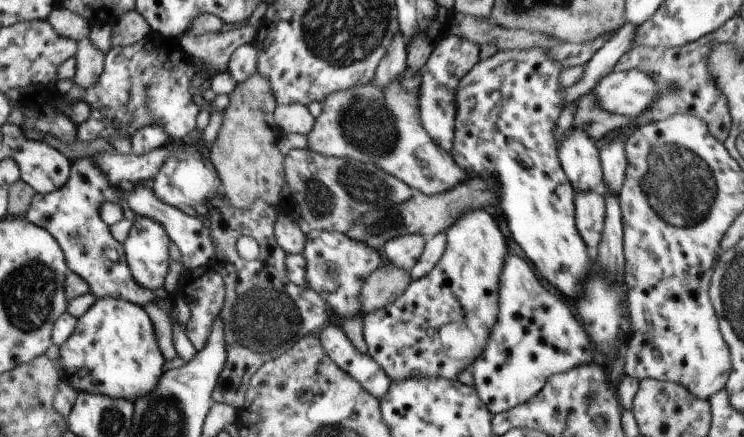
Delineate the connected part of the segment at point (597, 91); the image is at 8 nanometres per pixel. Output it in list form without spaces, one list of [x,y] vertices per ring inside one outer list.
[[[636,69],[612,71],[593,91],[600,108],[632,120],[646,112],[660,96],[658,84],[648,74]]]

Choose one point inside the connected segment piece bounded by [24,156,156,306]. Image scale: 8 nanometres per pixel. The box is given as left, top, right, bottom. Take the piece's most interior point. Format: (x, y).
(72, 213)

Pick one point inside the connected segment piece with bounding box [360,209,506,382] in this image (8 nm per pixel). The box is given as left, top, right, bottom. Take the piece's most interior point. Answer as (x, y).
(440, 325)

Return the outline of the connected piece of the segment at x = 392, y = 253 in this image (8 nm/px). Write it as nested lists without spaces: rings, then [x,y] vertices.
[[[406,234],[389,240],[383,248],[382,254],[387,264],[411,272],[411,268],[418,262],[426,244],[426,238],[418,234]]]

